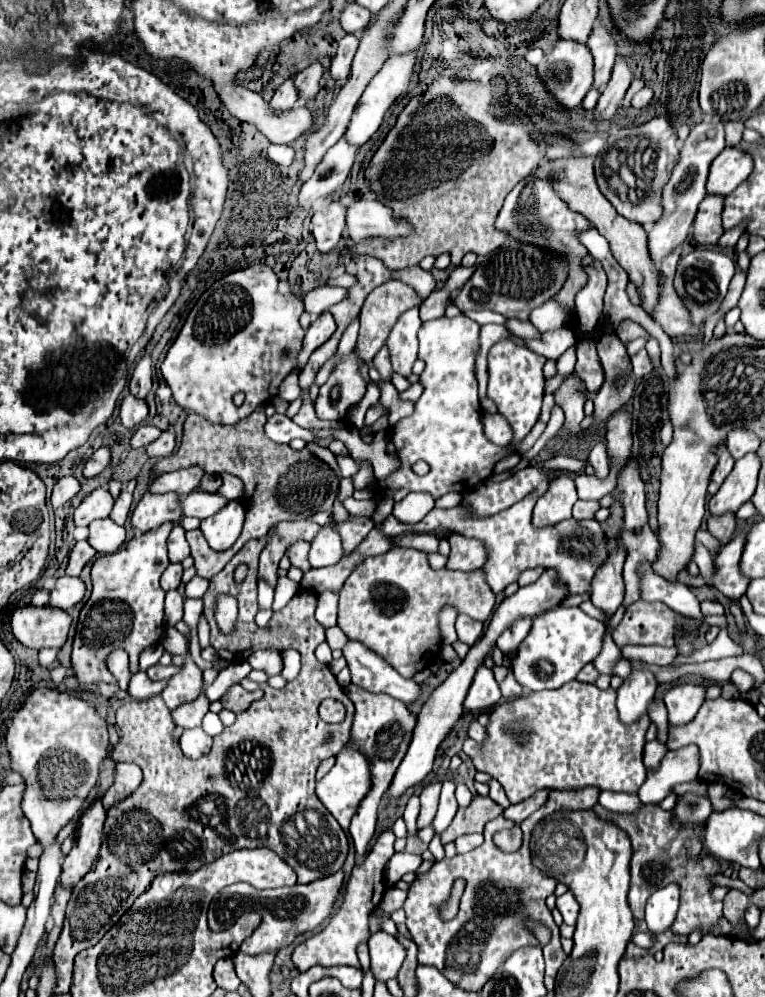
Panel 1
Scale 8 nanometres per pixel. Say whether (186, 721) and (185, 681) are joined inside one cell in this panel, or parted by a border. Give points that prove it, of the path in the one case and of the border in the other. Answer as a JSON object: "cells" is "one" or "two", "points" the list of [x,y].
{"cells":"two","points":[[171,711],[175,710],[176,708],[178,708],[178,706],[181,706],[182,704],[193,702],[204,691]]}

